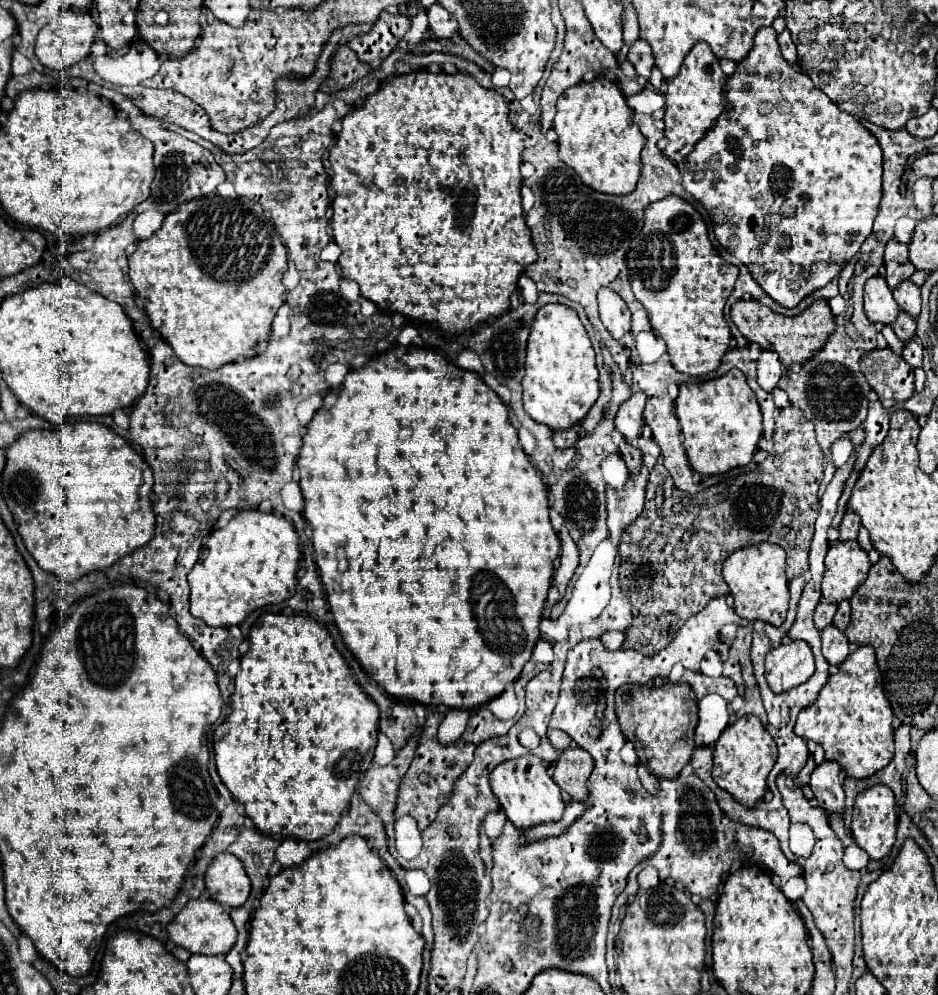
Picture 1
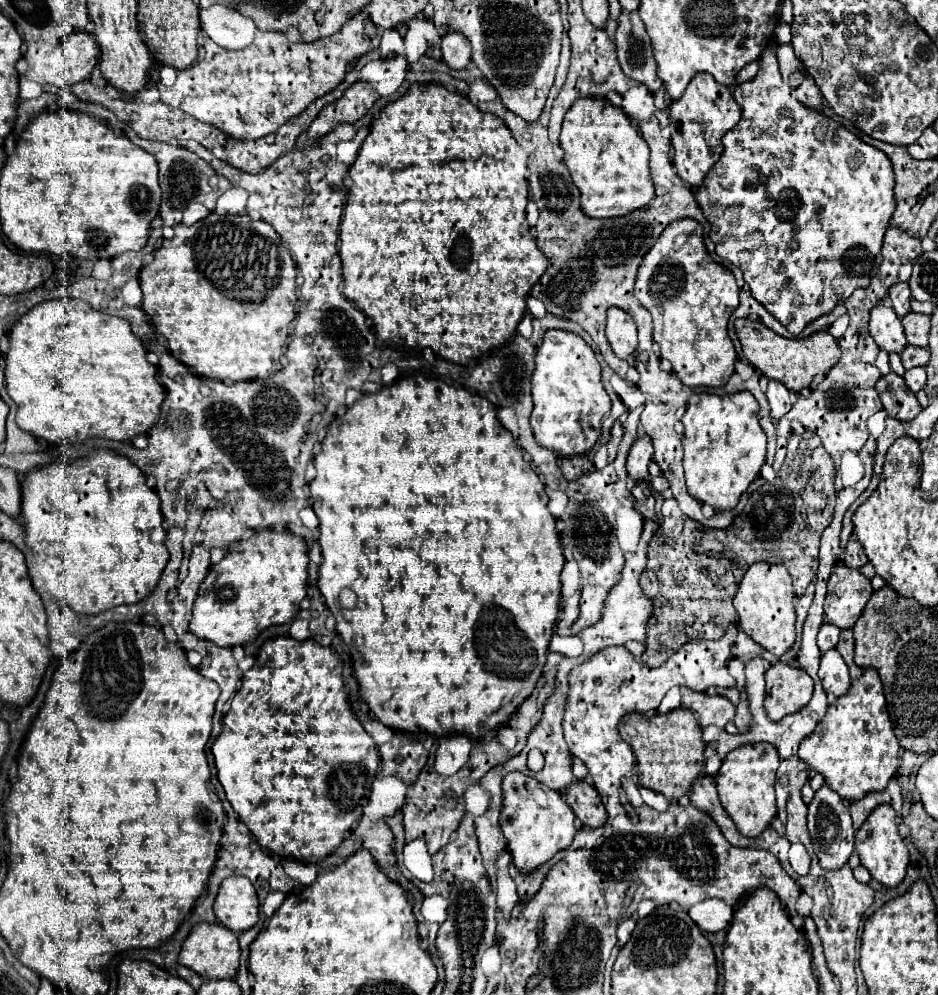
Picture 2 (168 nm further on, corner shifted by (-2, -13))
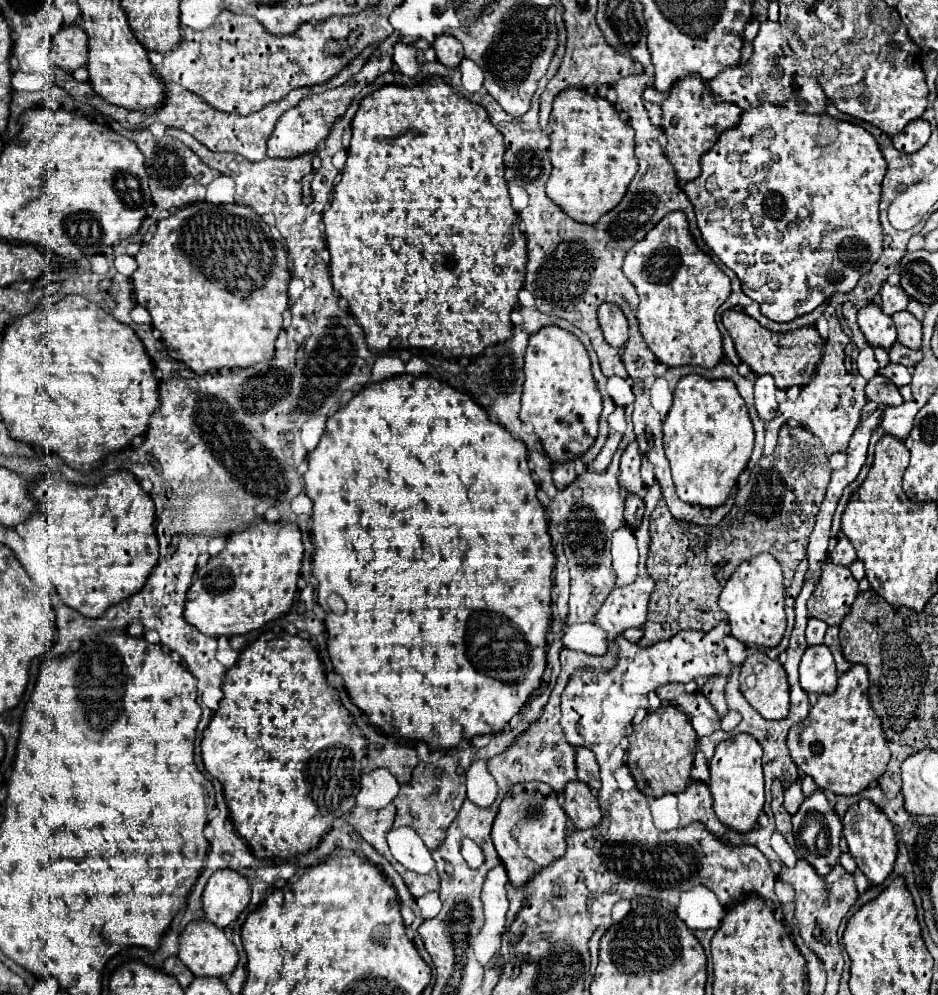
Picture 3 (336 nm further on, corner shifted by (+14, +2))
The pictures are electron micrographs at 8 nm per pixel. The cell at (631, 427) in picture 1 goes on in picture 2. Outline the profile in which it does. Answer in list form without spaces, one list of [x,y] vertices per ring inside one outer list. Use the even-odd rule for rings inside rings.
[[[642,432],[640,438],[634,442],[634,446],[632,446],[632,450],[630,450],[630,456],[628,456],[628,462],[626,462],[628,476],[630,476],[634,482],[648,482],[648,480],[650,480],[648,464],[650,464],[650,460],[652,460],[652,454],[654,454],[652,442],[650,442],[648,436]]]

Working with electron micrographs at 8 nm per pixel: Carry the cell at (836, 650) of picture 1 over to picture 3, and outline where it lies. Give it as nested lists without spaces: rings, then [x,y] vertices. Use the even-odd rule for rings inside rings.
[[[810,645],[800,661],[800,685],[808,693],[832,693],[836,689],[836,663],[826,645]]]

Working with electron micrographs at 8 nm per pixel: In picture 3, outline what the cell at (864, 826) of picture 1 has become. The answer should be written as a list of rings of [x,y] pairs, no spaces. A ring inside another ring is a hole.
[[[862,799],[858,803],[854,803],[844,819],[844,837],[848,841],[848,849],[852,853],[852,857],[856,859],[858,867],[864,871],[864,875],[868,877],[870,883],[880,885],[892,871],[894,867],[894,859],[896,859],[896,833],[894,833],[894,825],[888,821],[888,817],[884,817],[882,809],[878,805],[874,805],[870,799]]]

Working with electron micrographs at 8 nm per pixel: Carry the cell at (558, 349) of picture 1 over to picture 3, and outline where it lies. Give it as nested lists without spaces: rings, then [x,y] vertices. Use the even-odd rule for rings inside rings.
[[[548,325],[530,335],[524,357],[524,391],[520,419],[534,427],[546,455],[552,461],[566,461],[582,455],[598,435],[602,399],[592,377],[590,357],[576,335]]]

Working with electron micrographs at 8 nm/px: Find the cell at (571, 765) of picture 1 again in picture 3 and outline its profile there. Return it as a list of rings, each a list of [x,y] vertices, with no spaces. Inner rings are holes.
[[[570,781],[566,785],[562,809],[566,811],[576,829],[590,829],[602,817],[596,795],[582,781]]]

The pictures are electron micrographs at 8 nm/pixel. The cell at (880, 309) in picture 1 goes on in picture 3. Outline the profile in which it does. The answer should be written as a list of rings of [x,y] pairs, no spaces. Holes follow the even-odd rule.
[[[876,303],[864,305],[858,311],[858,325],[872,347],[888,349],[896,341],[896,329],[892,325],[892,319]]]

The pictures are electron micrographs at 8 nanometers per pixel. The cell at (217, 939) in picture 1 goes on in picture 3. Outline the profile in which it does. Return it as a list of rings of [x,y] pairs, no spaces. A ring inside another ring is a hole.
[[[208,919],[190,921],[180,931],[180,949],[178,949],[180,961],[196,975],[196,977],[224,977],[230,975],[238,963],[238,953],[234,943],[228,939],[226,931],[212,925]]]

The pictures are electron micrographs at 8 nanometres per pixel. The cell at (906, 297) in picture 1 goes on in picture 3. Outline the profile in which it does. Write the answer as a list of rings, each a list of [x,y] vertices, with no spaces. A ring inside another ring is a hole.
[[[910,311],[894,313],[892,321],[894,321],[896,331],[898,331],[898,343],[902,343],[910,349],[920,349],[920,343],[922,343],[922,325],[920,325],[920,321]]]

